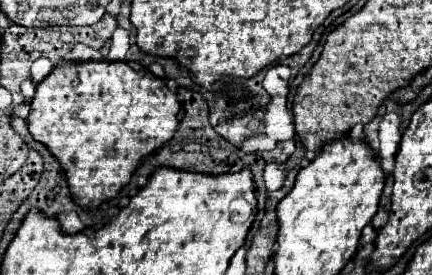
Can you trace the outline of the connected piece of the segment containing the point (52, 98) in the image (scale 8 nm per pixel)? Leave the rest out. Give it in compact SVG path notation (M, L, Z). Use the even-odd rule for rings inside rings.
M65 62L37 84L27 128L33 140L41 142L55 154L77 206L97 210L103 202L115 198L125 184L129 184L135 168L147 154L159 150L165 142L169 142L169 138L173 138L179 124L179 110L181 104L175 94L169 92L165 80L147 70L137 72L125 62ZM109 150L115 150L115 154L109 156Z

